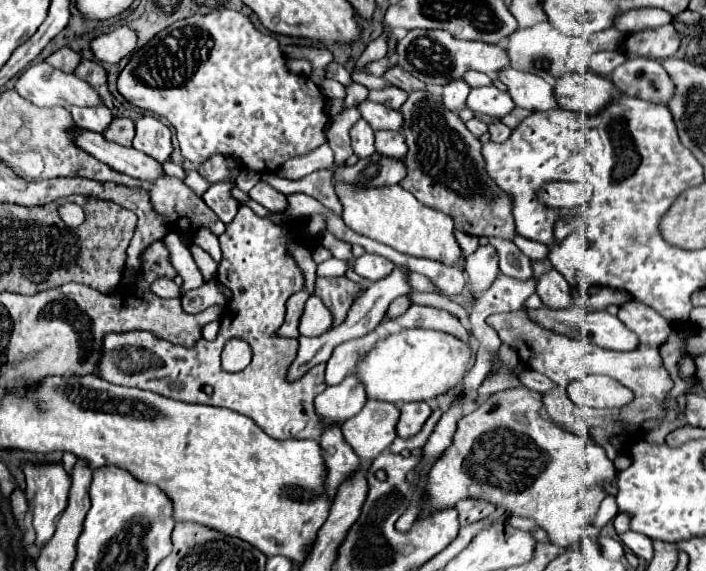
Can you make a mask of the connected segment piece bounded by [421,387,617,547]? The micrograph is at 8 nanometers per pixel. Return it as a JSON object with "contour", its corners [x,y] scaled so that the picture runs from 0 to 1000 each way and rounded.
{"contour":[[[727,678],[695,692],[670,723],[659,727],[647,744],[639,783],[627,793],[627,800],[613,814],[608,828],[605,874],[596,898],[608,902],[610,895],[622,895],[625,888],[642,888],[650,874],[659,870],[690,874],[693,881],[704,881],[707,891],[724,895],[727,902],[758,909],[778,933],[780,951],[792,958],[814,954],[848,895],[848,884],[857,870],[857,839],[863,832],[871,832],[874,821],[860,804],[857,786],[836,767],[837,751],[823,741],[812,751],[812,758],[803,758],[780,737],[769,734],[763,727],[763,716],[766,702],[761,685],[746,678]]]}

